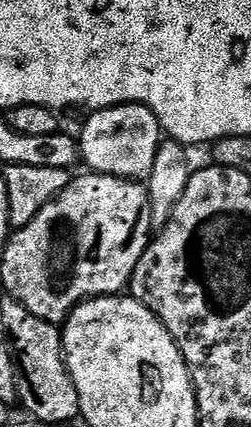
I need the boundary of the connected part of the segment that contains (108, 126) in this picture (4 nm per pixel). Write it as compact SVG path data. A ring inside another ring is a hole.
M118 104L112 108L101 108L90 113L83 133L78 133L77 143L82 163L88 164L91 172L100 172L103 176L116 176L122 180L146 181L153 170L153 158L157 158L157 150L161 143L159 120L144 104Z

